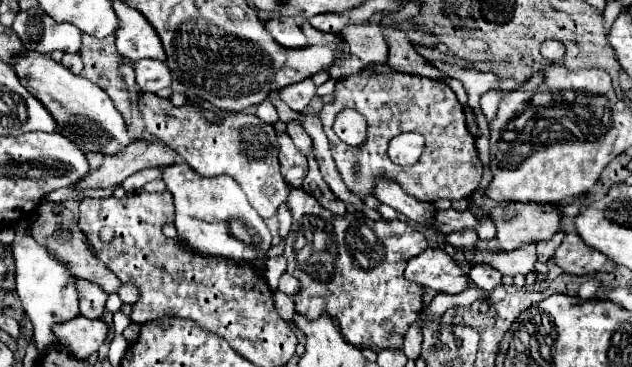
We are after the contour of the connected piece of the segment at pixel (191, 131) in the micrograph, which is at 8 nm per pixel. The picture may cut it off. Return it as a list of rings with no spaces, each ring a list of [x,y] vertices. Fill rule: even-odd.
[[[138,93],[134,105],[142,111],[146,131],[170,147],[202,177],[230,175],[248,195],[248,203],[262,219],[276,215],[278,207],[288,197],[288,183],[282,179],[278,163],[276,131],[270,123],[260,121],[252,113],[226,115],[222,125],[208,123],[198,107],[174,107],[168,97],[160,99],[154,93]]]

